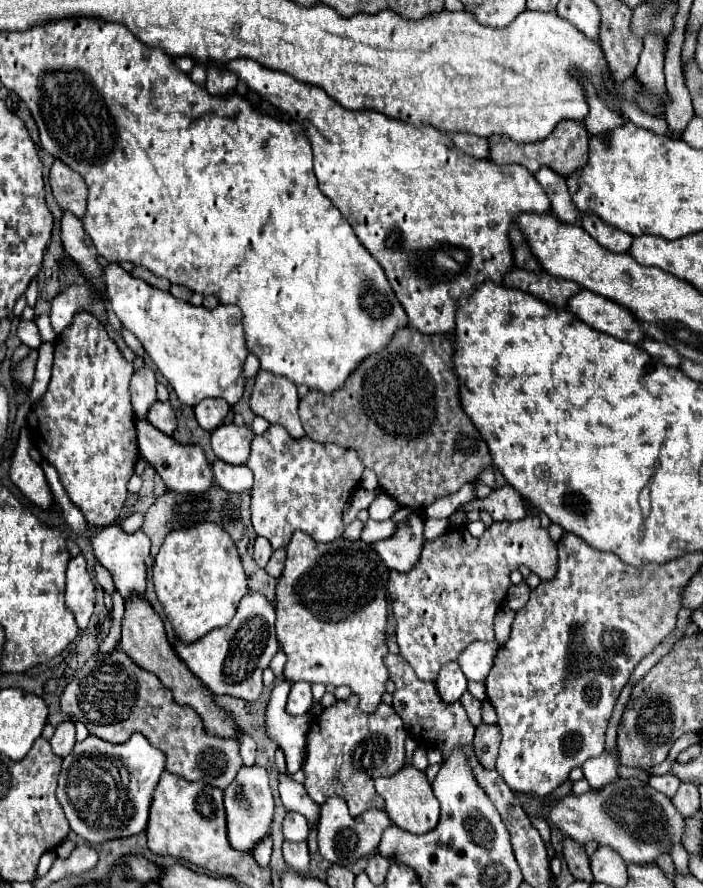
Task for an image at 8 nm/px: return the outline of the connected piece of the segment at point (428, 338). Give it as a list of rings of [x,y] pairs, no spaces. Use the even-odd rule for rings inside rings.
[[[411,325],[397,329],[393,341],[389,341],[381,353],[373,353],[373,357],[361,361],[357,373],[353,373],[337,393],[317,393],[317,389],[309,389],[299,403],[303,429],[313,441],[353,447],[363,465],[377,475],[379,487],[387,491],[387,495],[391,495],[401,507],[417,511],[425,509],[437,497],[455,493],[465,483],[477,481],[481,469],[493,465],[485,439],[461,409],[459,383],[451,361],[453,345],[447,335],[425,335]]]

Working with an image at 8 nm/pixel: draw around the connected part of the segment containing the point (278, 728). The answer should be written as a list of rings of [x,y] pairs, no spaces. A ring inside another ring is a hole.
[[[281,681],[273,687],[267,705],[267,735],[283,749],[287,759],[287,771],[297,773],[303,767],[307,731],[310,729],[310,716],[292,716],[285,711],[291,681]]]

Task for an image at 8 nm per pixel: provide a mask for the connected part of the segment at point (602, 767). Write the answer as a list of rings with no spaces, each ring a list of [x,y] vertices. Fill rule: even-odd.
[[[603,751],[599,757],[593,757],[589,761],[585,761],[583,769],[583,777],[589,783],[589,791],[599,791],[605,785],[613,783],[619,779],[619,751]]]

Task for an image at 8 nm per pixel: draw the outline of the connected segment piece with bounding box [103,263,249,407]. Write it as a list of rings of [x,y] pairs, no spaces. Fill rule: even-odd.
[[[117,263],[105,267],[105,283],[113,311],[125,329],[135,333],[143,343],[149,359],[161,375],[171,383],[183,405],[195,407],[201,399],[221,397],[229,405],[241,401],[245,391],[243,365],[247,359],[245,331],[241,327],[241,309],[235,305],[217,305],[213,311],[193,307],[175,299],[171,293],[159,291],[141,279],[125,273]]]

